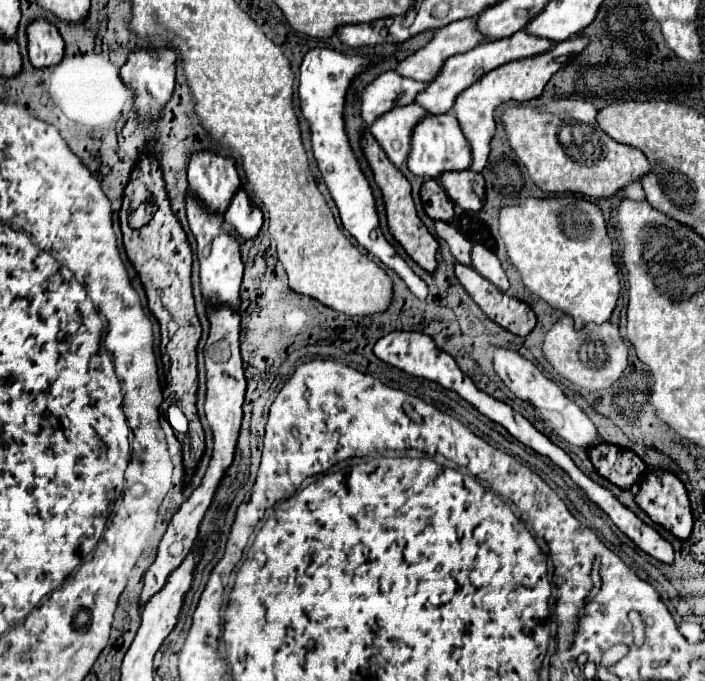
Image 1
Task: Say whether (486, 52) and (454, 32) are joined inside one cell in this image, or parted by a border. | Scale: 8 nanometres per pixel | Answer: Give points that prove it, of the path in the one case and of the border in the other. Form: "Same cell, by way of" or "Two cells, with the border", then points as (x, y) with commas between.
Two cells, with the border (426, 84), (437, 76), (443, 63), (449, 57), (466, 53), (484, 40)

